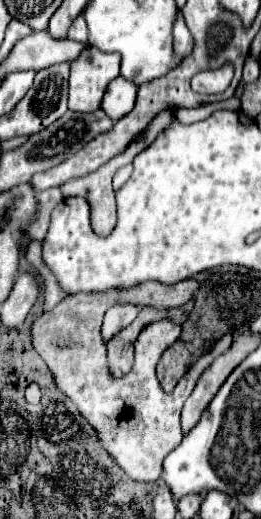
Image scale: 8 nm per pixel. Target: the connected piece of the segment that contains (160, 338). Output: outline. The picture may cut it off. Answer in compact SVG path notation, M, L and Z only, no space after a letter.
M145 284L133 288L113 288L109 292L79 292L59 302L53 310L41 314L33 324L33 346L39 356L45 360L49 370L55 376L55 382L61 392L65 392L73 404L79 408L81 416L97 430L105 450L115 458L115 462L133 478L141 482L153 482L161 476L165 456L181 442L181 408L202 372L219 356L225 348L231 346L233 336L223 334L219 342L207 352L210 358L198 359L185 376L177 382L173 392L165 392L155 376L155 366L161 358L161 350L173 344L179 338L181 326L171 320L153 322L141 332L135 342L135 366L121 378L113 378L109 372L109 362L105 354L105 342L101 342L101 324L109 306L121 302L133 304L153 304L153 306L177 306L171 302L153 302L153 300L133 300L135 294L145 296Z

